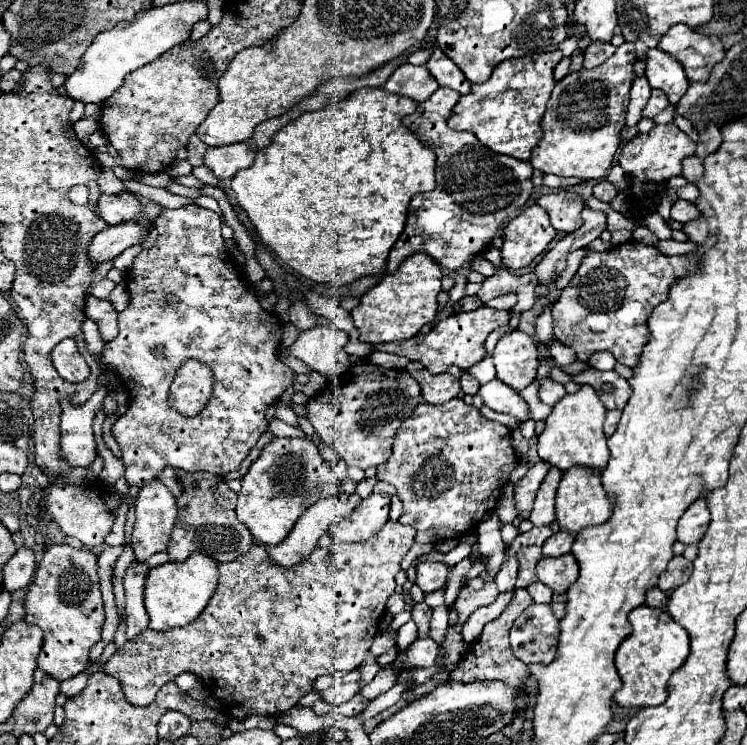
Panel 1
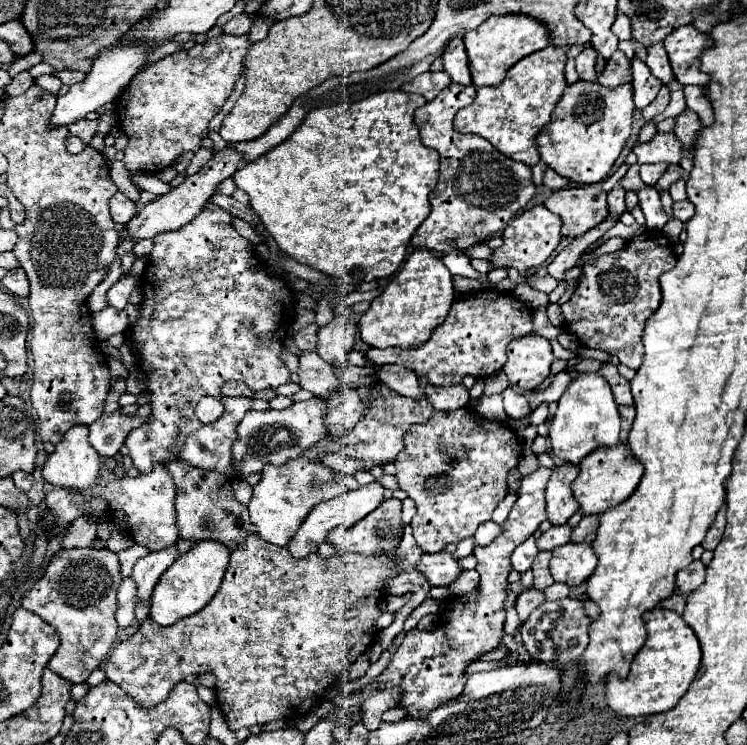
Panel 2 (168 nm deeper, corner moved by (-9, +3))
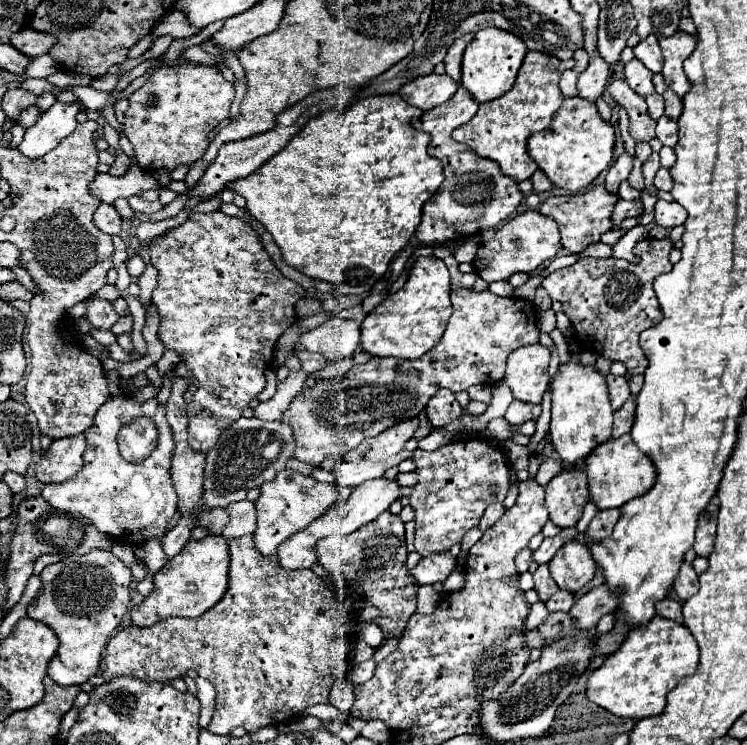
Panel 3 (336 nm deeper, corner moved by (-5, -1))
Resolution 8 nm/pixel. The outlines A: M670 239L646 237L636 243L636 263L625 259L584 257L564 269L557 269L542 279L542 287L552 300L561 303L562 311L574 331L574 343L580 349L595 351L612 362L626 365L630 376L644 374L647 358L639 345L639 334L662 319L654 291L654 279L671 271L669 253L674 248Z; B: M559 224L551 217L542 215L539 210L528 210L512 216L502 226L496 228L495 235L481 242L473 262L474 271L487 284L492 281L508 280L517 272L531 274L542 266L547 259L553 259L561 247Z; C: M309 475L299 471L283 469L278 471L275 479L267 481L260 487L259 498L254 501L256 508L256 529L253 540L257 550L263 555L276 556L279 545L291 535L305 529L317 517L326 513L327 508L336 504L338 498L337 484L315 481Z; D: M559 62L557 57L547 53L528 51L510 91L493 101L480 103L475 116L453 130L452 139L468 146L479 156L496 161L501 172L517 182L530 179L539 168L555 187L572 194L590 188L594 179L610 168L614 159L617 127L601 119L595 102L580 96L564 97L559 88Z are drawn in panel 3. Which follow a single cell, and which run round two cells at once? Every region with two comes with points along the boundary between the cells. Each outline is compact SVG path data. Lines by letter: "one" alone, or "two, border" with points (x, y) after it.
A: one
B: one
C: one
D: two, border (566, 98), (548, 125), (533, 132), (526, 140), (526, 152), (538, 167)

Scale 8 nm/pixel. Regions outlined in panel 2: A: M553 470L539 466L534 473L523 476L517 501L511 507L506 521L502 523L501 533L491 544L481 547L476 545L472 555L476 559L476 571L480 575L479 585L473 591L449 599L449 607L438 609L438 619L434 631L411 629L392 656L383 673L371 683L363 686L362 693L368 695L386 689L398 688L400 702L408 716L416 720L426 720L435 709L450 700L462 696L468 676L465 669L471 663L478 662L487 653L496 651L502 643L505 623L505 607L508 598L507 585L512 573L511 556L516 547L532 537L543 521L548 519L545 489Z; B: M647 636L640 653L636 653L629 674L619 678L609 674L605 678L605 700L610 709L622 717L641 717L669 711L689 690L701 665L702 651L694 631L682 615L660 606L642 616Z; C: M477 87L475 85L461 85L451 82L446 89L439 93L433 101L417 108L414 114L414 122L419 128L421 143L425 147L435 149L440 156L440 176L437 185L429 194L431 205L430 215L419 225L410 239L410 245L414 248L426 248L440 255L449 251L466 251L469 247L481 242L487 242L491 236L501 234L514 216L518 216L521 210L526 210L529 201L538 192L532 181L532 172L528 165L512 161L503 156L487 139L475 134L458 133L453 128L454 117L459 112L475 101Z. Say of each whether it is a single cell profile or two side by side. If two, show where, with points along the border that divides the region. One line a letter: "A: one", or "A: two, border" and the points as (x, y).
A: one
B: one
C: one

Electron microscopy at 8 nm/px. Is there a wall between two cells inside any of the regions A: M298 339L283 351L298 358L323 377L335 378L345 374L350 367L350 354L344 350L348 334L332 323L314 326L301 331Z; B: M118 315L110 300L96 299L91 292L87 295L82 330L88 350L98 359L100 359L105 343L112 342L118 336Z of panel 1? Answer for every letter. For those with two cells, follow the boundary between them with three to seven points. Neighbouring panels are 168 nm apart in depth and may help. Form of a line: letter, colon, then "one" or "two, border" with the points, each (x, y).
A: one
B: two, border (85, 317), (89, 317), (96, 324), (98, 335), (104, 343)

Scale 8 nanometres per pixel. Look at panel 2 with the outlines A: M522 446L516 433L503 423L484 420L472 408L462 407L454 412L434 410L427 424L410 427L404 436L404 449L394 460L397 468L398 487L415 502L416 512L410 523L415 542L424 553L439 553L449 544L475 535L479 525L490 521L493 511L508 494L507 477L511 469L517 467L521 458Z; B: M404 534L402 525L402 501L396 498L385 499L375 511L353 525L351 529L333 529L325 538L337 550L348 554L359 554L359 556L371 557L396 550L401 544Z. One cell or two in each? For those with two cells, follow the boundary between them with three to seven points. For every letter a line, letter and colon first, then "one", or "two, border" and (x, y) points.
A: one
B: one

